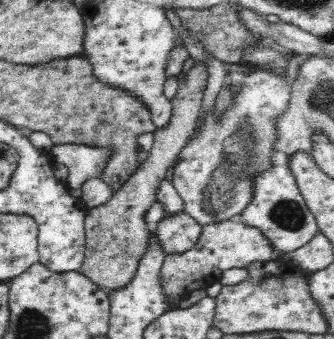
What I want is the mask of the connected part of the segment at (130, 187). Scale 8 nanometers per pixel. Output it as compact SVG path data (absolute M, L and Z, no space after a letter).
M204 61L194 62L184 78L180 79L176 96L171 99L171 118L166 126L153 133L153 145L144 164L104 204L88 208L85 215L86 250L81 270L92 282L110 294L127 287L133 281L141 258L152 244L153 232L145 212L157 202L157 192L166 172L198 126L209 72Z

